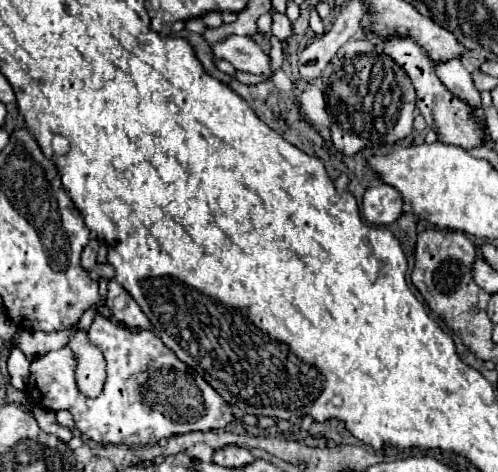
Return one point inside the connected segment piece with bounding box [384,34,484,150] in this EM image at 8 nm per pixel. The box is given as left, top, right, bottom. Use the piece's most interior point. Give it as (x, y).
(450, 117)

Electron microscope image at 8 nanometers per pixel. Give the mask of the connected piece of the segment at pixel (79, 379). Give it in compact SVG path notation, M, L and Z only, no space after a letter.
M74 330L68 348L76 358L76 386L88 398L100 396L106 380L106 364L102 352L88 340L86 330Z

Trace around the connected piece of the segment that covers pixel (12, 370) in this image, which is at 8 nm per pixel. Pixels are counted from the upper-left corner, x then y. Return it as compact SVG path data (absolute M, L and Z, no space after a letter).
M20 356L20 358L8 358L8 374L10 374L12 386L16 390L24 390L26 388L28 376L30 376L28 368L30 368L30 362L24 356Z

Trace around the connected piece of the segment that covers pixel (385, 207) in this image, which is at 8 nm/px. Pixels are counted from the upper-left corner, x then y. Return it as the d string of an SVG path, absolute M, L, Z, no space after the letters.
M376 184L366 190L362 200L362 212L370 224L392 224L402 214L402 198L396 188L388 184Z

